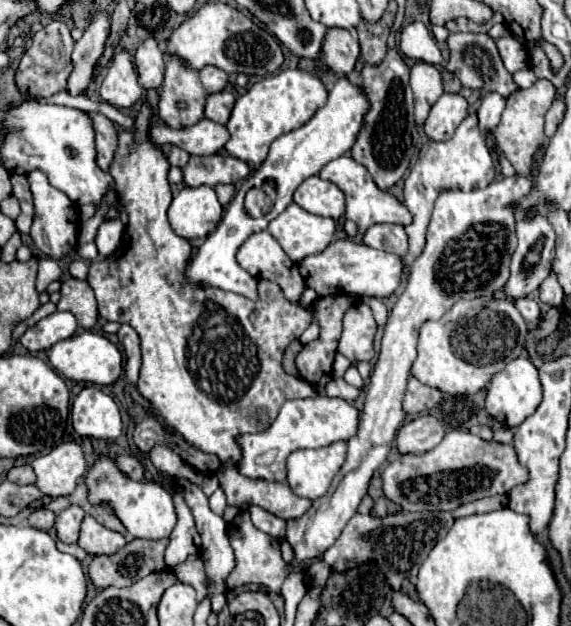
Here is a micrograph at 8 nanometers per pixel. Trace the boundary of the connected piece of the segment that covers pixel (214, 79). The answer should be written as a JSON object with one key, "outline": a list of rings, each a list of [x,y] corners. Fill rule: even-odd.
{"outline":[[[213,65],[203,67],[203,69],[199,71],[199,75],[201,75],[201,83],[203,83],[203,87],[207,89],[207,93],[223,91],[225,85],[227,85],[227,73],[221,71],[219,67],[213,67]]]}

